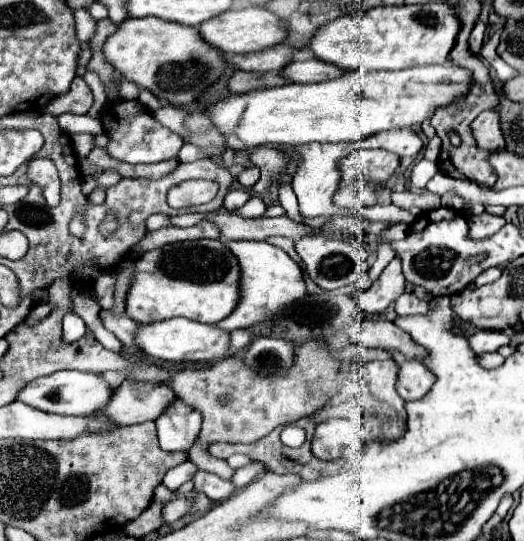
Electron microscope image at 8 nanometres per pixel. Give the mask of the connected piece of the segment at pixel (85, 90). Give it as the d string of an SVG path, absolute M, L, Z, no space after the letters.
M74 78L72 86L66 94L60 94L56 98L52 98L48 102L48 106L44 106L44 112L52 114L52 116L60 116L64 112L72 112L72 114L86 114L92 106L92 92L90 86L82 80L82 78Z

